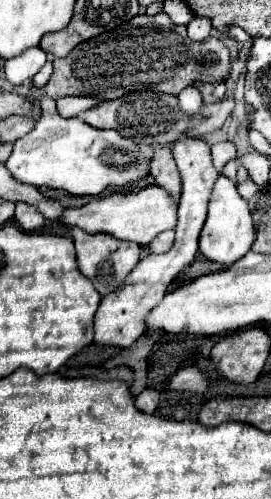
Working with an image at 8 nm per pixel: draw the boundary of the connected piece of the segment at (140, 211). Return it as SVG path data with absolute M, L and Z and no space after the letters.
M148 184L138 192L112 194L108 198L90 200L82 208L66 208L62 222L66 226L82 226L82 230L88 232L106 232L118 240L130 240L140 246L146 246L160 232L176 226L176 212L178 202L170 196L170 192L158 184Z

